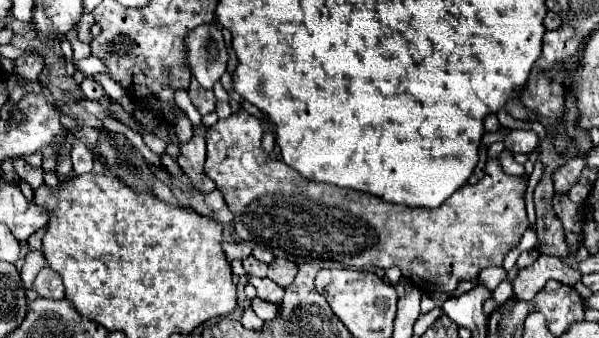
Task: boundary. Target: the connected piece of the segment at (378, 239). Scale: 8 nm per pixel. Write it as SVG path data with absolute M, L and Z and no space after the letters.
M233 113L229 119L219 119L207 129L207 161L205 173L215 181L223 193L229 211L235 215L235 231L241 239L253 241L261 247L281 249L287 255L309 257L321 261L337 261L351 269L373 267L399 267L403 277L421 293L447 293L459 285L459 281L475 281L485 267L501 267L505 255L515 249L523 233L531 227L525 213L527 177L513 177L501 171L497 159L489 159L485 165L485 177L475 185L463 185L441 207L405 207L397 203L379 201L351 201L349 189L339 189L325 183L313 183L301 177L295 169L289 169L283 161L271 159L261 147L263 129L261 121L247 113Z

